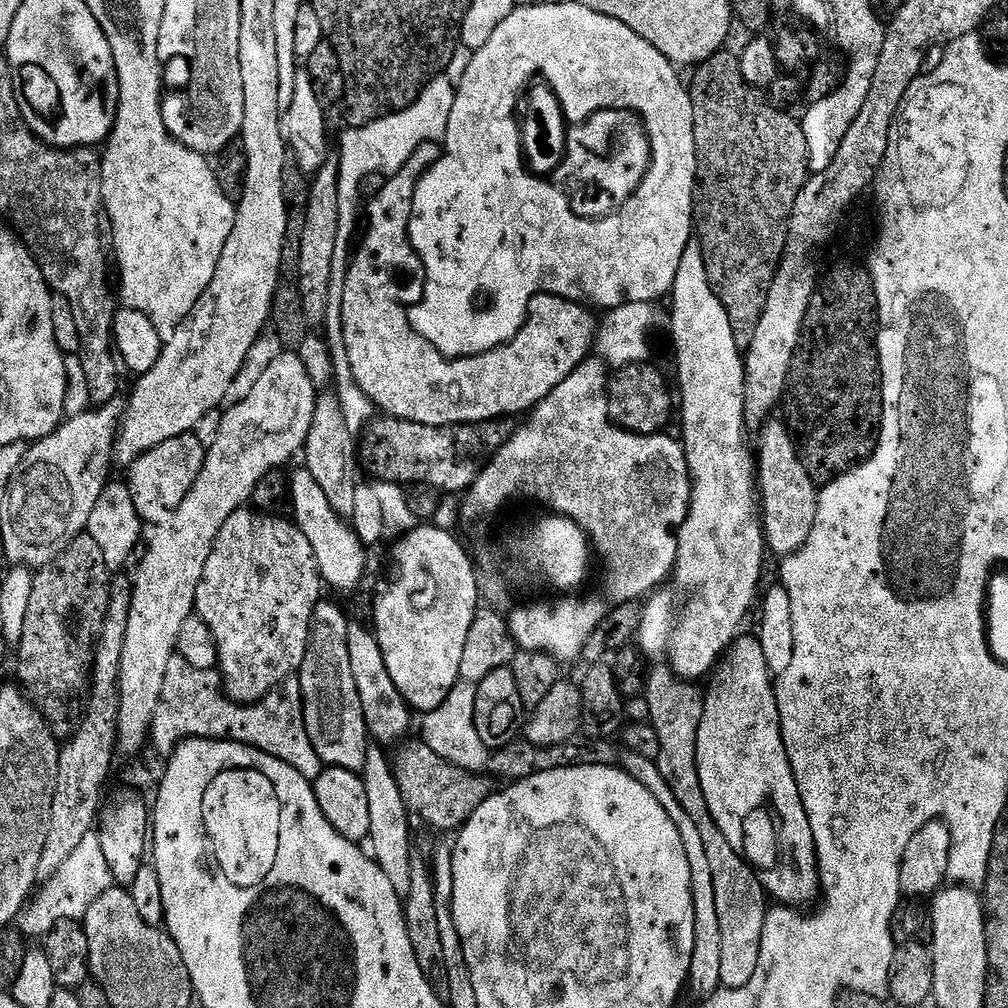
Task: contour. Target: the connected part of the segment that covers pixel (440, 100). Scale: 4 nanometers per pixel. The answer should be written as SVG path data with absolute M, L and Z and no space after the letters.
M447 75L432 80L424 93L398 114L390 114L378 122L370 122L370 126L348 128L340 136L340 178L338 184L338 249L341 253L351 253L354 248L352 235L356 232L356 203L362 200L364 179L370 174L383 174L384 177L400 172L406 162L410 162L410 154L418 150L418 146L443 141L446 126L450 122L450 110L454 110L456 86L452 85Z

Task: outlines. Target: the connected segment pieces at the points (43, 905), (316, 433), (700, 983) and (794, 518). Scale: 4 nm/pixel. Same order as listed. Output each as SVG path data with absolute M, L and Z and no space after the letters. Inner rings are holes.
M93 830L82 838L82 846L78 846L78 850L74 850L74 854L58 866L56 873L39 885L35 895L24 905L18 917L19 931L28 938L43 938L54 930L54 926L58 926L58 922L83 921L86 910L90 910L90 906L94 906L94 902L98 902L98 898L102 898L102 894L113 886L111 868L102 852L102 842L99 841L98 832Z
M321 391L316 398L314 422L310 426L310 434L302 449L303 467L314 474L314 482L322 486L322 494L337 514L350 518L354 514L354 501L358 486L362 482L362 465L358 455L358 442L346 426L346 418L342 414L340 399L335 391Z
M625 751L622 756L622 767L638 782L642 782L642 786L646 786L646 790L650 790L650 794L654 794L654 798L658 798L658 806L662 806L662 810L666 810L666 814L670 814L670 822L674 822L674 826L682 838L682 846L686 850L686 862L690 862L690 882L692 883L694 924L696 926L690 988L698 992L702 998L713 996L722 987L720 983L722 926L718 926L718 902L714 902L714 874L710 872L710 854L706 854L706 842L702 842L702 834L698 832L694 818L690 818L690 814L686 814L686 810L678 802L678 798L674 798L674 790L670 790L670 786L666 786L666 778L662 778L654 760L647 760L638 754Z
M769 419L759 429L758 491L764 521L764 542L769 553L776 558L792 556L810 538L814 518L820 505L818 485L800 460L795 439L783 419Z

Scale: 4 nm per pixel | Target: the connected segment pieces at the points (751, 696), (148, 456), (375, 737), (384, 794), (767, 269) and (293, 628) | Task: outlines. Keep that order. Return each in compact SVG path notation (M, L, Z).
M755 635L737 636L720 657L711 673L711 680L708 692L706 688L703 693L704 709L698 726L698 778L702 782L702 794L706 794L706 806L710 806L710 814L718 830L726 834L726 842L730 842L733 850L756 869L757 876L764 883L765 893L773 901L808 904L815 896L817 899L821 895L814 830L810 830L808 811L806 806L802 806L802 794L786 754L774 677L766 666L762 642Z
M187 432L178 438L170 438L170 442L162 442L162 446L154 446L154 450L139 456L127 469L126 483L145 525L164 524L175 514L178 506L182 506L186 494L190 494L202 470L205 455L205 441L202 442L196 434Z
M349 623L350 630L350 666L353 667L354 682L358 685L358 696L362 698L362 714L366 718L368 735L377 745L399 745L412 728L413 709L402 698L390 670L386 670L386 658L382 658L382 646L378 646L376 633L367 623Z
M380 746L369 747L366 766L362 773L366 786L367 799L370 801L370 830L369 836L374 838L376 848L379 849L379 857L376 865L390 878L390 886L401 898L410 894L410 862L414 845L412 845L412 828L408 825L410 811L406 802L403 801L402 791L399 790L398 782L395 780L393 765L390 756Z
M721 50L715 52L710 58L706 58L695 69L690 80L690 91L692 93L692 105L694 106L694 146L696 147L696 200L692 204L692 214L694 217L694 232L702 246L702 254L706 258L706 278L710 278L710 286L714 294L722 302L726 310L726 318L730 318L730 330L734 330L734 342L742 350L754 342L754 330L758 330L758 322L762 318L764 309L764 298L766 289L776 276L780 268L780 261L784 259L785 252L788 251L788 221L792 219L794 202L798 202L798 194L802 186L808 181L810 169L808 166L808 143L804 133L804 125L799 119L796 120L783 108L775 108L772 101L761 89L755 88L746 82L742 76L742 66L740 57L734 51Z
M248 506L239 508L234 514L230 514L230 518L226 518L226 526L218 530L218 538L210 550L210 558L206 558L206 570L202 570L202 582L198 582L195 615L200 616L206 622L206 626L210 626L210 632L214 634L214 642L218 650L218 671L229 700L235 700L237 704L256 704L271 692L277 691L284 681L293 679L299 673L302 662L306 658L308 635L312 629L312 615L317 604L322 600L320 588L322 589L322 581L318 562L314 558L314 546L310 546L310 538L306 538L304 531L291 519L283 520L280 514L265 514Z

